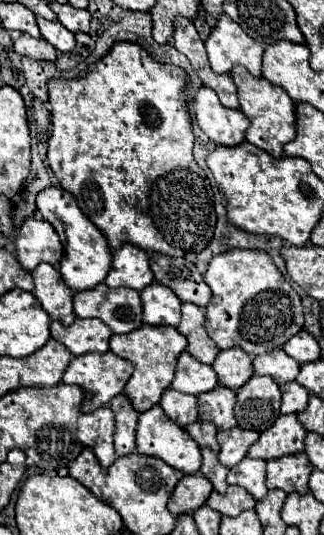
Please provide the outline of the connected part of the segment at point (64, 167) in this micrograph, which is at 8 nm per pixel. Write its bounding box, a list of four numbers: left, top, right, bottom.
[48,41,216,263]

